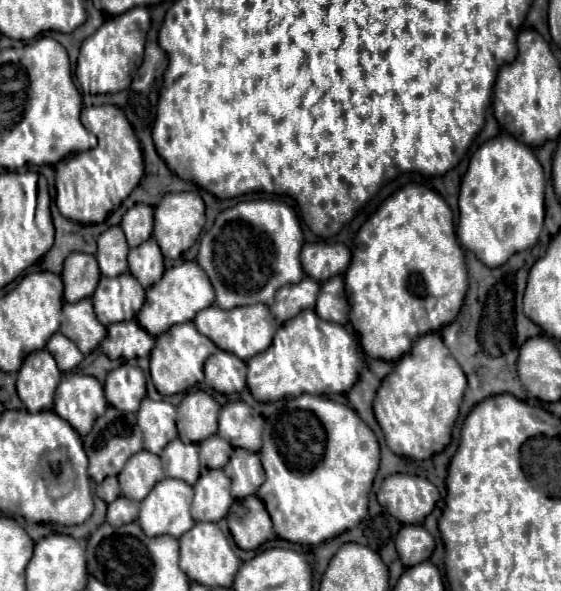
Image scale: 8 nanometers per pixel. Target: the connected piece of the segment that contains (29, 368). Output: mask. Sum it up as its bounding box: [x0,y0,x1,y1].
[17,352,61,412]

